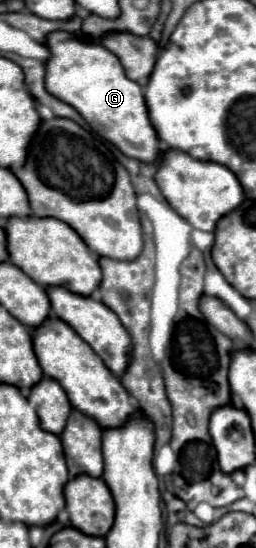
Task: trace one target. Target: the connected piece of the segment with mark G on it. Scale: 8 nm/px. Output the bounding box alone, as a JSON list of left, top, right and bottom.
[45,31,159,161]

